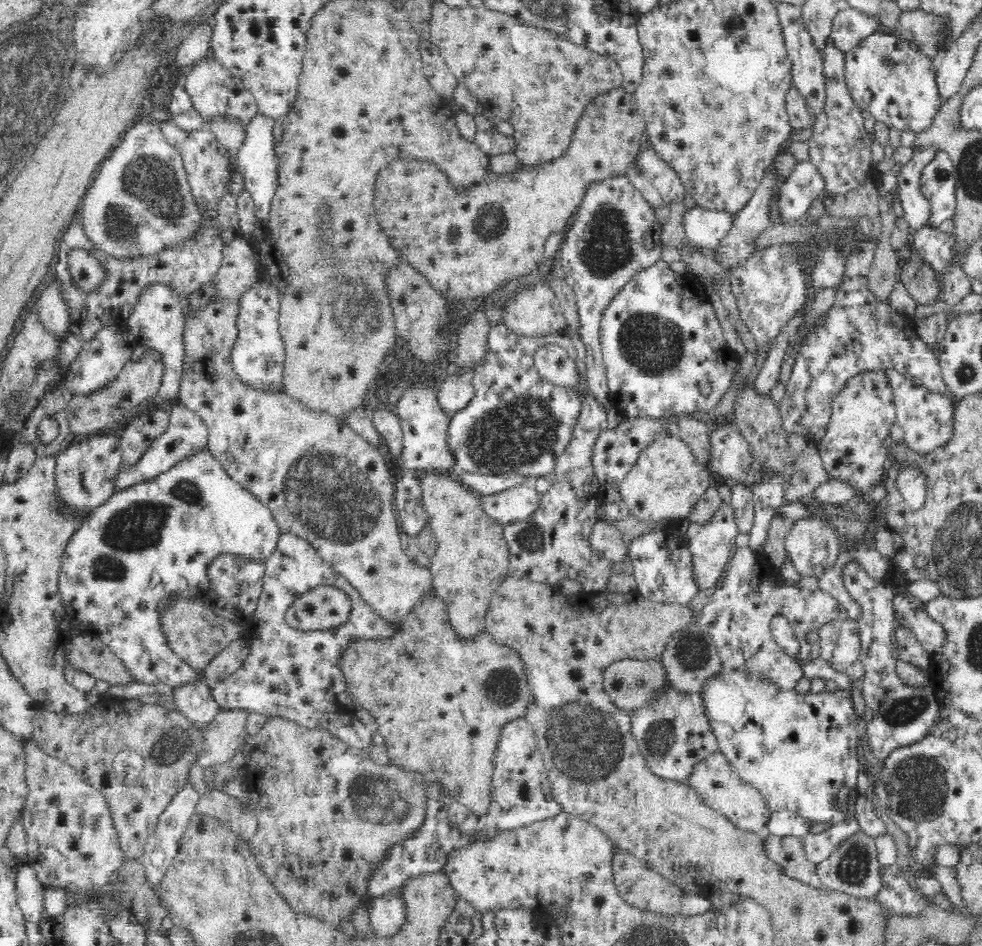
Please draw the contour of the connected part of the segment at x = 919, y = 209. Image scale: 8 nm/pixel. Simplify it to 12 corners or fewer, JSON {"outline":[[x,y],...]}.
{"outline":[[935,146],[918,149],[898,174],[898,196],[912,230],[928,224],[930,204],[918,177]]}

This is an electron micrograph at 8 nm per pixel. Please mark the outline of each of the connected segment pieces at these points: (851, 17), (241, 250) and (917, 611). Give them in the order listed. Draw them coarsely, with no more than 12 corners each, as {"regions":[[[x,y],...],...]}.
{"regions":[[[843,4],[833,20],[831,42],[846,52],[878,31],[876,17]],[[228,242],[184,306],[208,448],[388,623],[432,596],[395,471],[345,420],[236,373],[260,279]],[[909,592],[893,598],[896,625],[933,656],[948,646],[944,626]]]}

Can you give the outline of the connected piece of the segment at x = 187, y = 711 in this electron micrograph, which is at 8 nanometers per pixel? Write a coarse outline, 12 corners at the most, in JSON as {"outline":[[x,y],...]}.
{"outline":[[205,676],[176,685],[180,712],[206,728],[222,710]]}

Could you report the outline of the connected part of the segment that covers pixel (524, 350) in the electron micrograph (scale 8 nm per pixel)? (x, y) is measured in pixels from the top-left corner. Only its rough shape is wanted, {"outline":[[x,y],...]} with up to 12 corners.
{"outline":[[489,327],[456,412],[457,471],[533,480],[571,442],[576,390],[540,376],[548,342]]}

